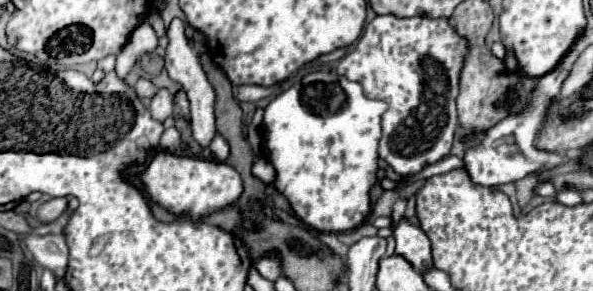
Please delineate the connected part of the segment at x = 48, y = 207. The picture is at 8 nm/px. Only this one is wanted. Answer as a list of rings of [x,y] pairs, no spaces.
[[[51,198],[47,202],[43,202],[37,210],[37,218],[47,224],[47,222],[53,222],[55,218],[59,218],[67,208],[67,198]]]

